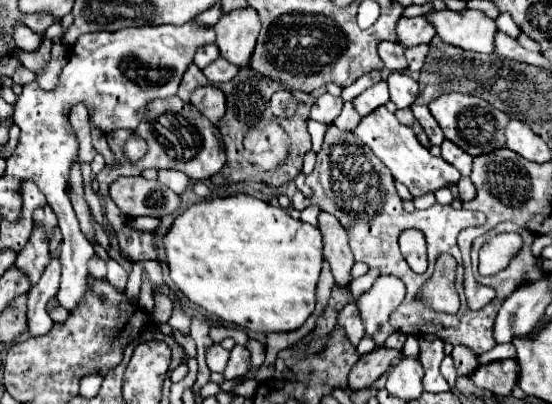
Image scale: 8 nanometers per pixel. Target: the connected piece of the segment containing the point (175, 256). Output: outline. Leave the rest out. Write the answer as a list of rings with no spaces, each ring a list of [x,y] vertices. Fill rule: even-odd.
[[[250,195],[200,201],[186,209],[164,237],[166,261],[174,285],[198,307],[228,323],[256,333],[284,333],[304,325],[316,307],[316,283],[322,271],[322,235],[318,227],[292,219],[282,207],[272,207]]]

